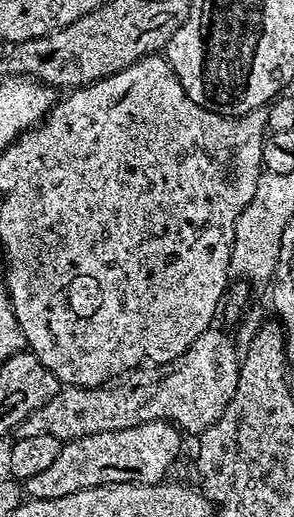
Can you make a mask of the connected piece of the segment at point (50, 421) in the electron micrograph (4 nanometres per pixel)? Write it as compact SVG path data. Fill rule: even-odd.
M217 329L204 330L179 357L158 365L154 374L138 368L90 390L62 386L43 408L31 412L27 420L19 423L16 437L55 436L64 444L83 436L119 432L148 422L171 422L182 432L190 430L193 436L200 435L223 416L237 387L235 350L233 354L232 344L225 339L224 332Z

